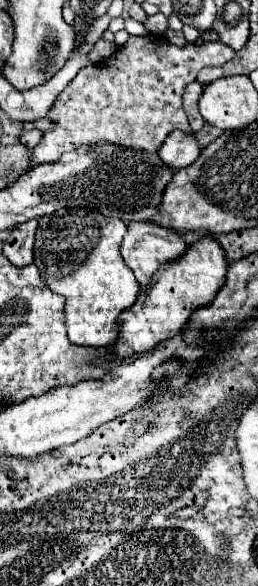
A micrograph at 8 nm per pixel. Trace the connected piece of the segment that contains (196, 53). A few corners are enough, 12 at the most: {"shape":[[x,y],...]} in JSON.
{"shape":[[130,36],[48,114],[38,164],[190,132],[182,92],[234,50]]}

